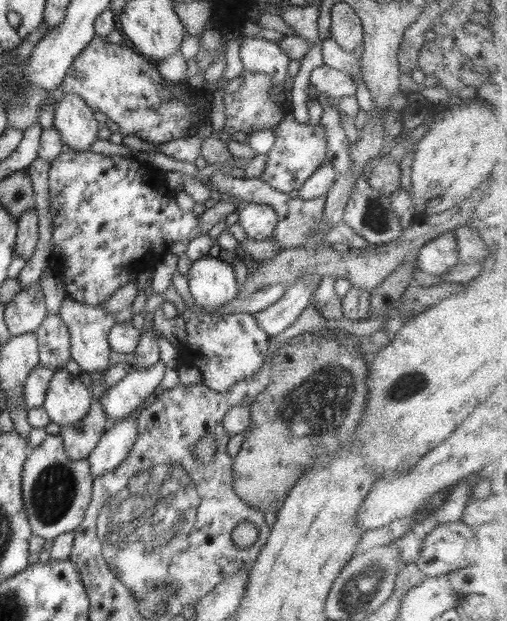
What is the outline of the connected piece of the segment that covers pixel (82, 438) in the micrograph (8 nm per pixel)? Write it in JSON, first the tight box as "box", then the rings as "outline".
{"box":[60,399,109,459],"outline":[[[94,399],[82,422],[60,429],[60,438],[70,459],[87,459],[109,428],[101,403]]]}

